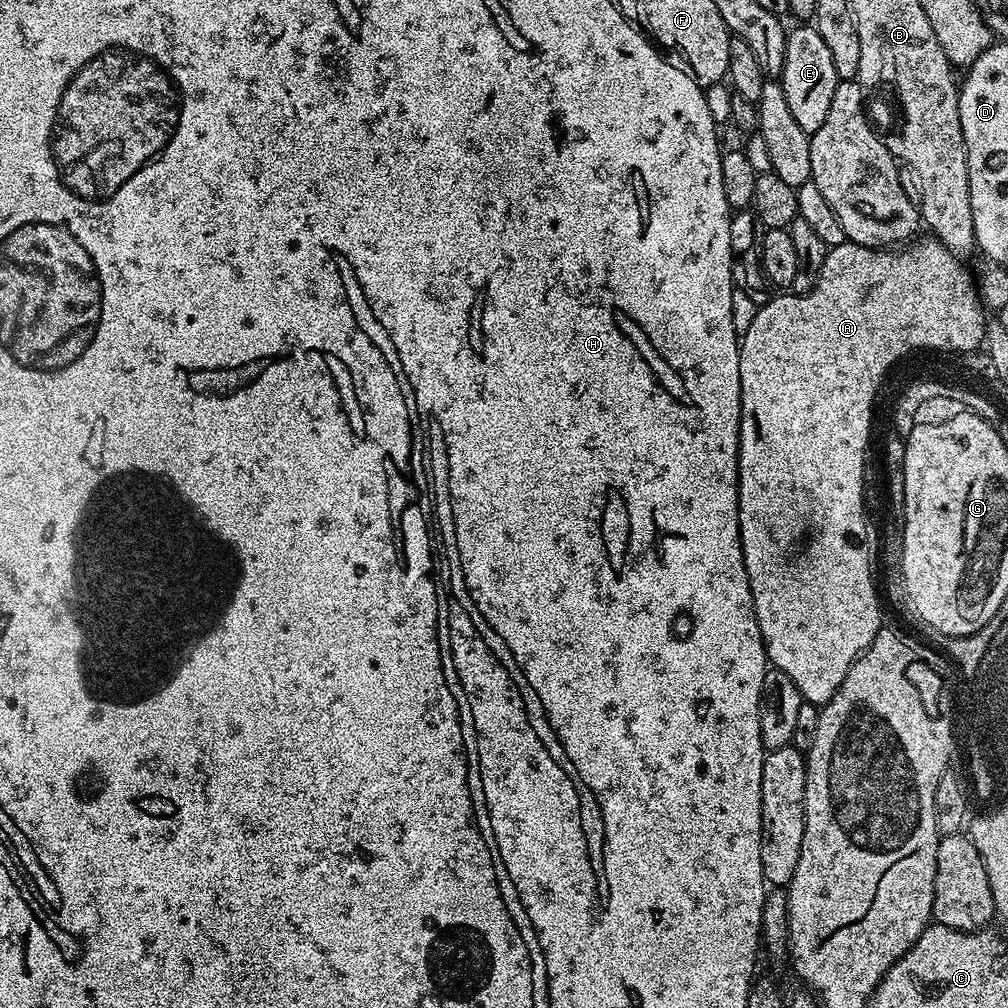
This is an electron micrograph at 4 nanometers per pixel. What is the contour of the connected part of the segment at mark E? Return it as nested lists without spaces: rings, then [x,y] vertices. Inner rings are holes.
[[[796,26],[787,33],[784,69],[778,82],[784,88],[786,103],[789,104],[798,126],[809,134],[818,130],[822,122],[826,122],[826,113],[830,111],[830,101],[834,98],[837,86],[834,58],[830,58],[830,46],[822,42],[822,34],[818,34],[815,26]]]

